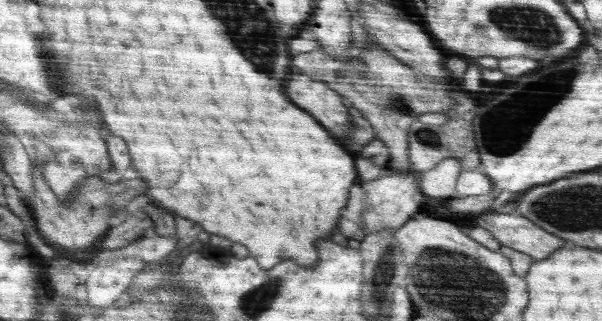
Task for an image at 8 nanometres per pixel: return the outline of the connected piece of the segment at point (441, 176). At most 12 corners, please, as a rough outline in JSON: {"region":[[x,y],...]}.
{"region":[[458,159],[442,160],[416,172],[422,196],[452,198]]}

